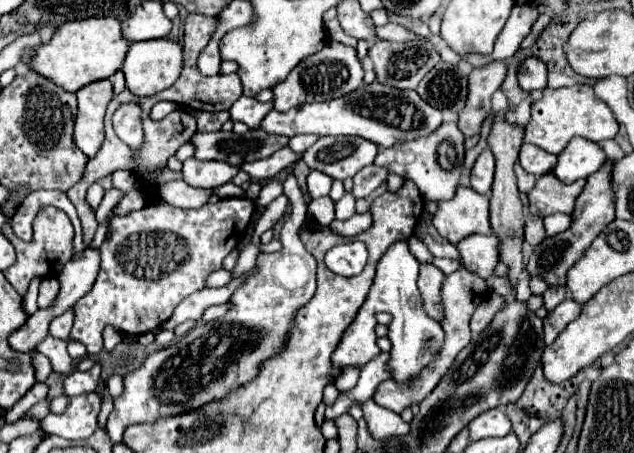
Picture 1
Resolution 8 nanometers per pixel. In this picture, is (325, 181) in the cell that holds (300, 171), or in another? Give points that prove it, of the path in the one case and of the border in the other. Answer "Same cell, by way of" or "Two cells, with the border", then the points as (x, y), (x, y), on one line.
Two cells, with the border (312, 170), (311, 173), (309, 173), (309, 176), (306, 180), (306, 184), (312, 199)

